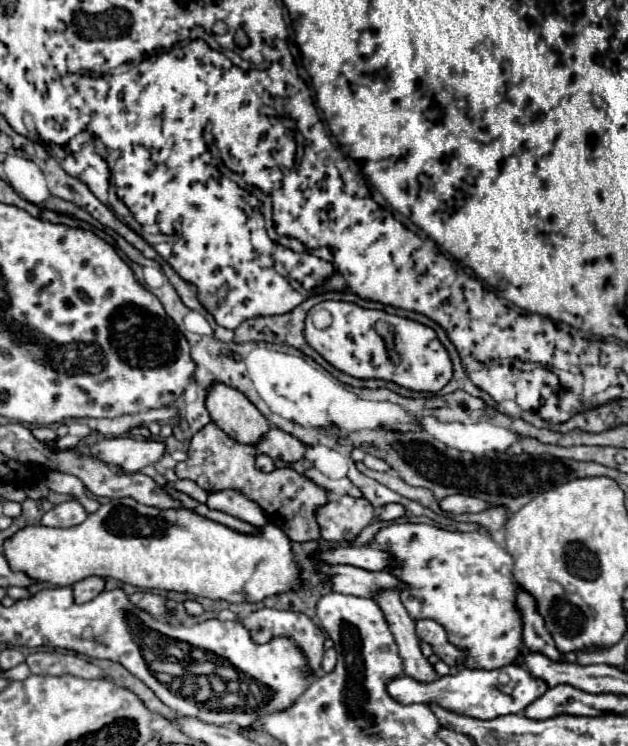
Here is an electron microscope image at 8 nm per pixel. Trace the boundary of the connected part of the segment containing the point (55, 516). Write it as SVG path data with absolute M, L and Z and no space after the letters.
M67 500L59 506L53 506L41 520L43 526L57 526L57 528L67 528L67 526L75 526L81 524L87 518L85 508L75 500Z

